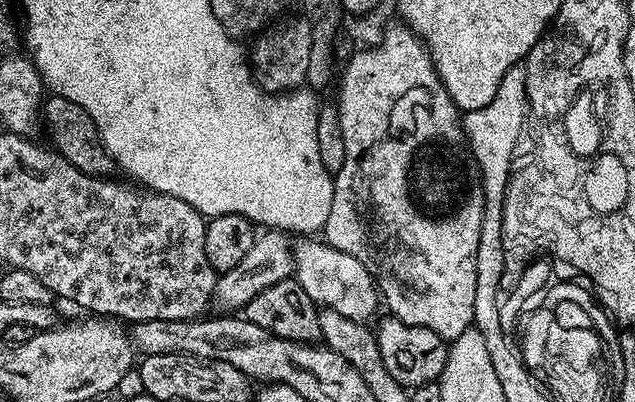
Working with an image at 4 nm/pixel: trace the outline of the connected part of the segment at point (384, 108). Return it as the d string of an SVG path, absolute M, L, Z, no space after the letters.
M396 24L386 33L380 35L381 42L377 50L362 54L349 67L346 74L345 91L342 104L337 109L343 125L343 143L346 149L346 160L333 179L334 196L331 212L323 229L323 241L331 248L338 249L350 256L355 256L376 282L378 291L383 295L383 302L389 305L388 313L412 326L427 328L440 338L452 340L463 336L463 332L474 325L475 312L475 276L477 275L477 253L479 252L479 232L483 228L485 197L481 183L481 170L477 167L475 156L469 151L469 140L465 136L464 125L459 121L459 111L446 92L444 84L433 67L425 43L404 24Z

